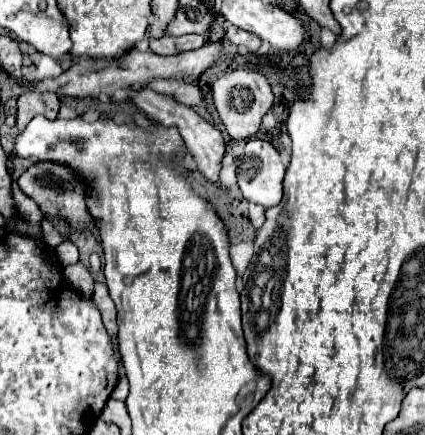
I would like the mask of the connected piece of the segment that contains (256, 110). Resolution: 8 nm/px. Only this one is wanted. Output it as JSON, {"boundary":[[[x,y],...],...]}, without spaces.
{"boundary":[[[234,69],[224,73],[214,85],[212,85],[212,99],[216,105],[216,111],[228,131],[228,135],[234,141],[248,139],[258,133],[262,117],[272,109],[274,105],[274,95],[272,89],[266,81],[266,77],[258,71],[252,69]]]}

